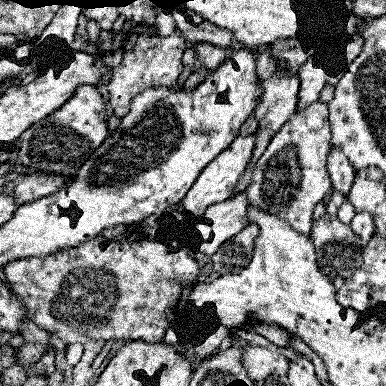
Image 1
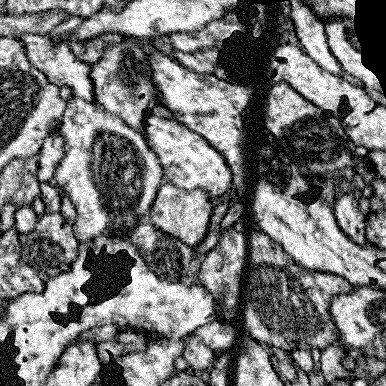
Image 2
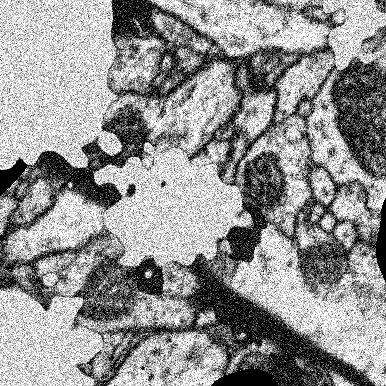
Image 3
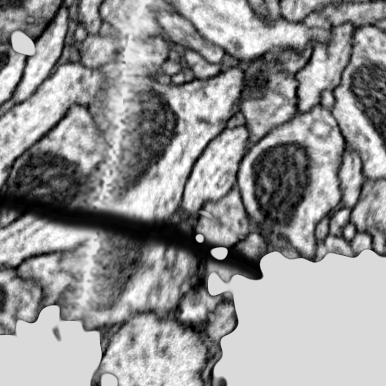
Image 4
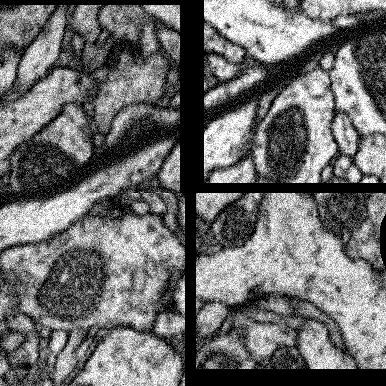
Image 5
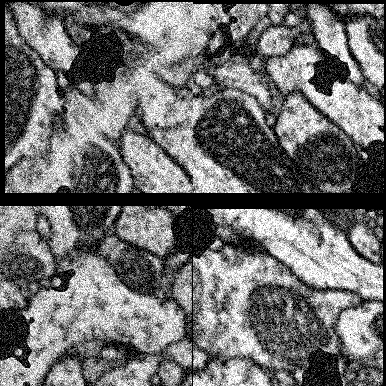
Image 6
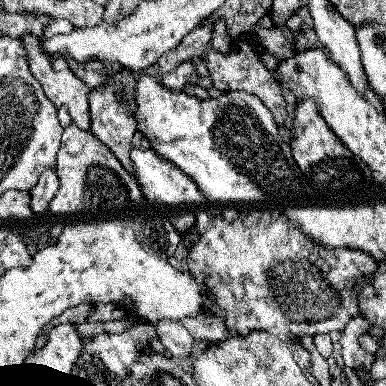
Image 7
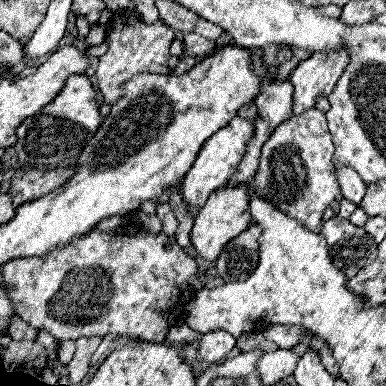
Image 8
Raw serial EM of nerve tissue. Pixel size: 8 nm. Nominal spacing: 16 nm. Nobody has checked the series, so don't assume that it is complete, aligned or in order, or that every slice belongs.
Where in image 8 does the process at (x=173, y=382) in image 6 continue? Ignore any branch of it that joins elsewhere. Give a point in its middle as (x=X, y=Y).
(x=215, y=347)

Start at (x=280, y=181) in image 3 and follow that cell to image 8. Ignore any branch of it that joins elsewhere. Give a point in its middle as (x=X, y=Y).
(x=299, y=173)

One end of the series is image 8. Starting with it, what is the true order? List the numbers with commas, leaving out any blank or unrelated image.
8, 3, 1, 5, 7, 4, 2, 6

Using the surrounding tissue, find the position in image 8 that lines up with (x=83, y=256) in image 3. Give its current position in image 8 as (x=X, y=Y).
(x=51, y=262)

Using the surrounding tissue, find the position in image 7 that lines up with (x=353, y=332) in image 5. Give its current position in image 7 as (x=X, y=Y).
(x=24, y=334)

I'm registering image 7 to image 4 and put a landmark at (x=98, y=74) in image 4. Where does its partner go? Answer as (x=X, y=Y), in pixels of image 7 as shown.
(x=279, y=64)

